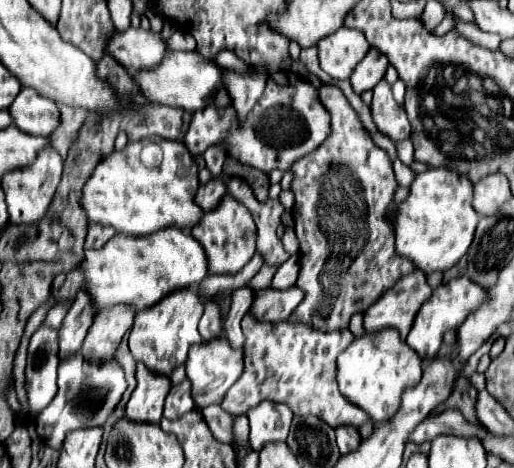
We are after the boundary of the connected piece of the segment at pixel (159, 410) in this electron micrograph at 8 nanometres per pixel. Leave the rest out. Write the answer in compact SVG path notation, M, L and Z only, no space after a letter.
M137 363L137 387L127 403L127 417L133 421L159 423L163 417L163 401L171 389L171 379Z

